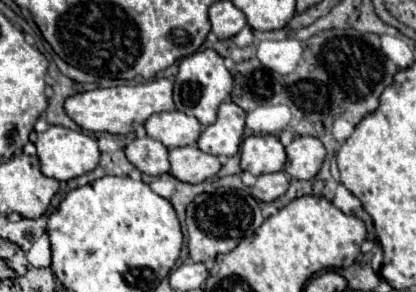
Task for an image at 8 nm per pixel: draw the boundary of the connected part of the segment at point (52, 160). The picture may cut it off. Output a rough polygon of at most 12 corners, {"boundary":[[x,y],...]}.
{"boundary":[[34,126],[42,174],[58,182],[96,168],[98,144],[81,130]]}

